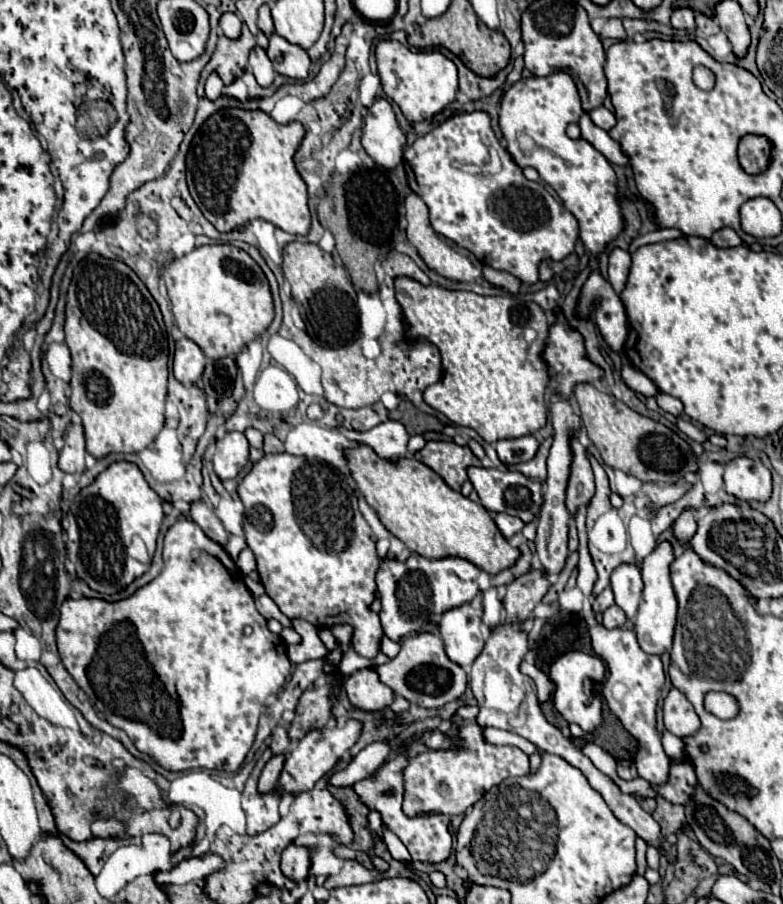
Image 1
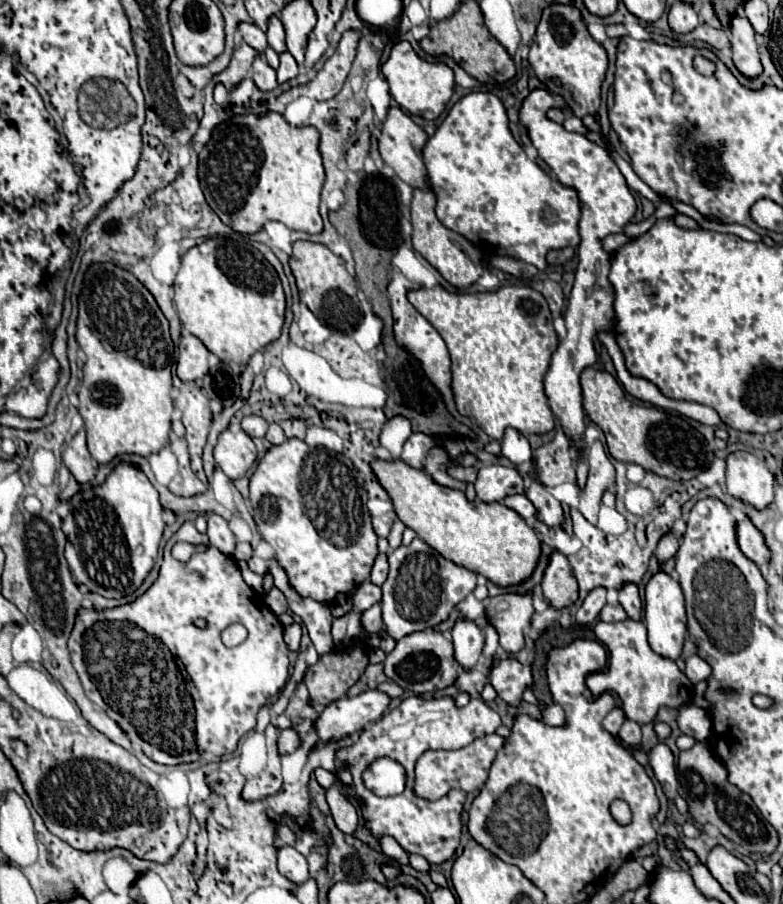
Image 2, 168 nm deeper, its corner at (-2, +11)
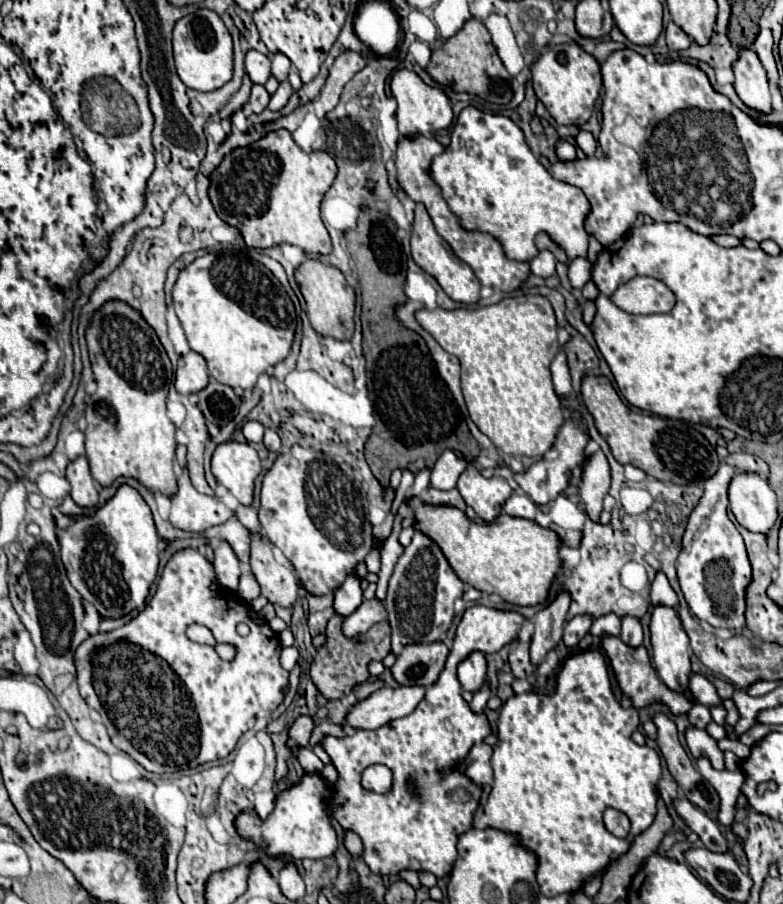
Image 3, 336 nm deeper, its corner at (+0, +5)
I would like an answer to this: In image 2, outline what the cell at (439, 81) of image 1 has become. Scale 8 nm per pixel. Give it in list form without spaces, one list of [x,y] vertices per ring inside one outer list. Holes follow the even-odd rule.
[[[400,41],[392,47],[388,61],[382,65],[382,73],[390,85],[390,93],[394,101],[406,109],[410,115],[418,115],[422,119],[438,119],[446,109],[452,93],[454,93],[454,73],[444,63],[428,63],[420,59],[408,41]]]

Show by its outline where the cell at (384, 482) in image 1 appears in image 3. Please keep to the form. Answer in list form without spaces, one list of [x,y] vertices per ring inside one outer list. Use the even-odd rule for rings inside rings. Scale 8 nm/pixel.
[[[418,497],[408,501],[414,511],[414,529],[428,535],[444,553],[454,573],[474,589],[482,593],[496,593],[512,605],[536,605],[546,599],[548,587],[554,575],[562,569],[558,559],[558,537],[554,531],[500,513],[492,523],[480,525],[472,521],[464,511],[450,505],[430,505]]]

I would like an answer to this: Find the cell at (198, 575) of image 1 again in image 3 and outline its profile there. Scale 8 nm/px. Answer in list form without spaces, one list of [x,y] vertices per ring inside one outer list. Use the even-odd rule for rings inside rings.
[[[180,549],[176,551],[170,561],[166,563],[164,567],[164,573],[158,581],[158,589],[154,593],[154,597],[148,601],[146,609],[140,611],[132,621],[128,621],[126,625],[114,629],[114,631],[108,631],[108,633],[96,633],[96,635],[88,635],[86,641],[80,643],[80,647],[76,649],[74,653],[74,659],[76,659],[76,679],[78,679],[78,689],[80,689],[80,695],[84,697],[84,701],[94,707],[100,715],[102,715],[102,721],[108,729],[108,735],[112,739],[112,743],[126,751],[132,759],[136,759],[146,771],[152,771],[152,773],[174,773],[174,771],[182,771],[182,769],[190,769],[190,767],[198,767],[202,763],[208,763],[208,761],[216,761],[216,759],[222,759],[226,757],[238,743],[238,739],[248,731],[248,723],[254,719],[256,711],[260,709],[266,709],[266,711],[274,711],[284,695],[282,695],[282,689],[286,687],[288,683],[288,671],[282,669],[278,657],[280,657],[280,637],[276,631],[272,631],[272,627],[268,623],[256,623],[252,617],[250,617],[250,607],[246,605],[246,601],[240,601],[236,597],[236,593],[230,593],[226,589],[216,589],[212,591],[210,585],[212,581],[216,581],[216,571],[214,571],[214,565],[206,559],[206,555],[202,555],[198,549]],[[192,623],[200,623],[200,625],[206,625],[214,637],[216,637],[216,643],[230,643],[236,647],[236,657],[232,661],[224,661],[220,659],[220,655],[216,653],[214,647],[210,645],[198,645],[198,643],[192,643],[188,637],[186,637],[186,627],[192,625]],[[238,623],[246,623],[250,627],[250,633],[246,637],[238,635],[236,627]]]

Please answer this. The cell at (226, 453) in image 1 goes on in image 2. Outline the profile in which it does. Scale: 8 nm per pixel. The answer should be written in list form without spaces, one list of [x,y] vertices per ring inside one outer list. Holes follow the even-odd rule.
[[[226,429],[218,437],[218,443],[214,447],[214,459],[216,467],[222,469],[232,481],[240,479],[256,461],[254,441],[244,431],[232,433],[230,429]]]

